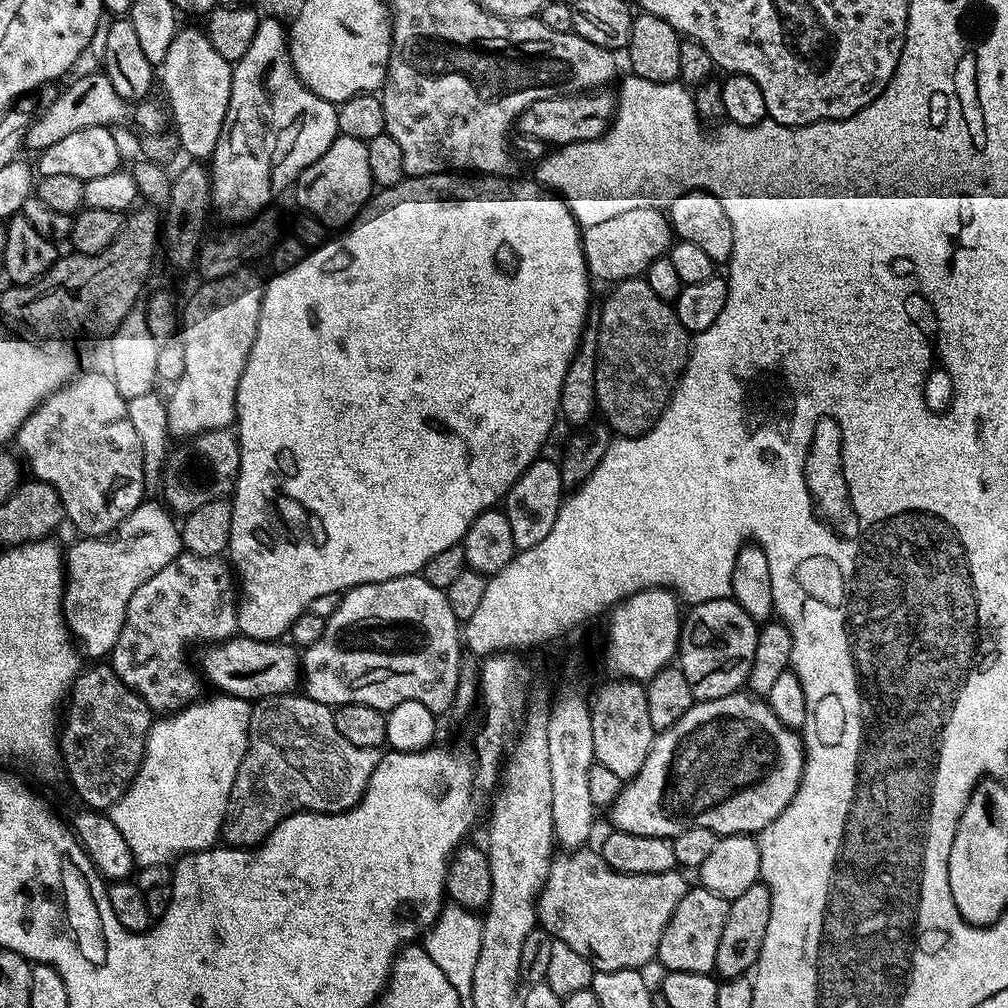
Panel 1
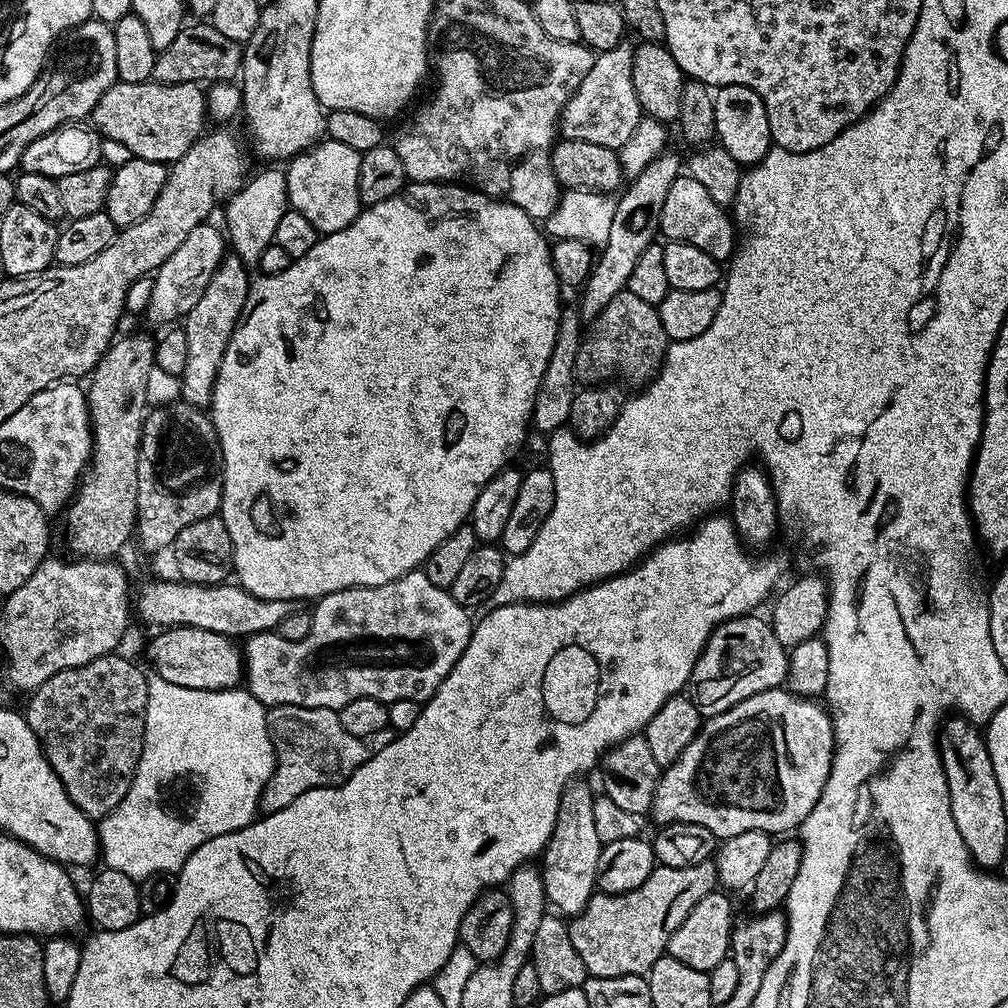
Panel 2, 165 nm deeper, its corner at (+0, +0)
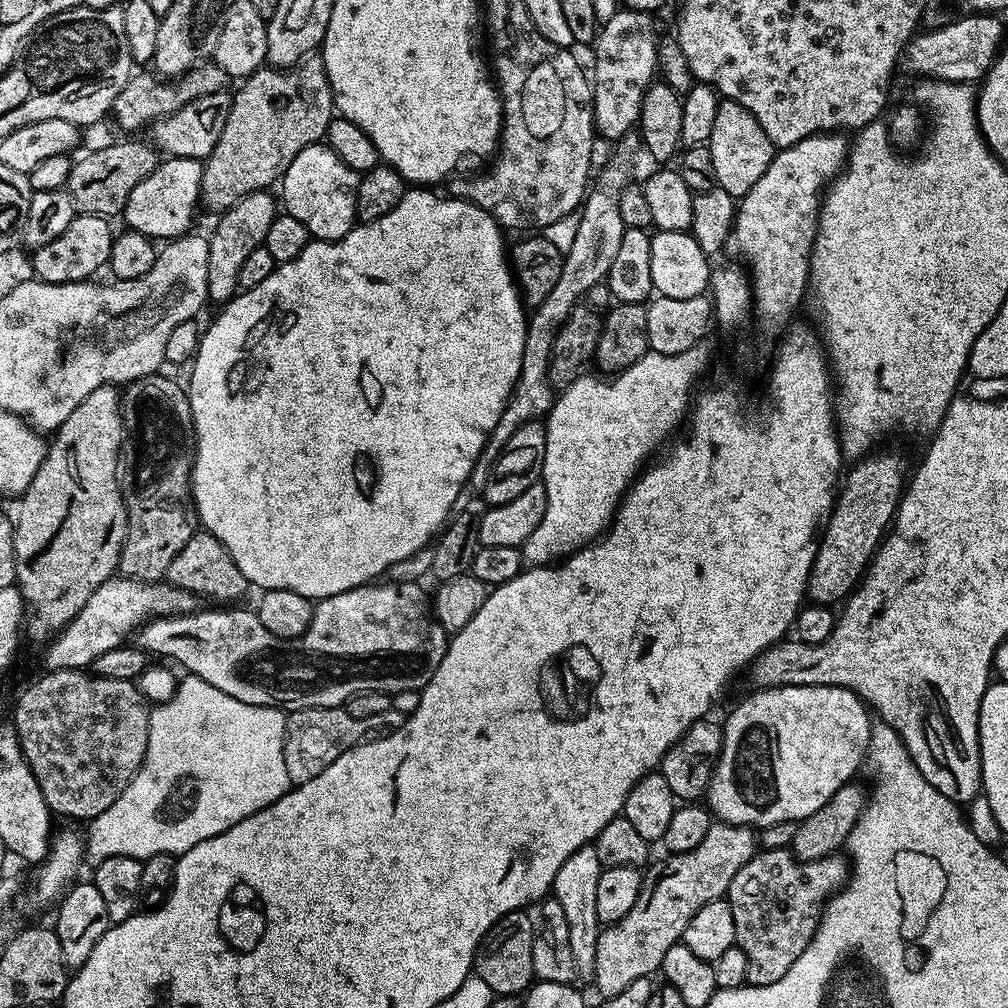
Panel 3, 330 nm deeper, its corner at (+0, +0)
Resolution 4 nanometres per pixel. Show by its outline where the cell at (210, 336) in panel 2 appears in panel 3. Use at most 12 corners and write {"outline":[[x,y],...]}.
{"outline":[[271,191],[246,194],[208,236],[208,298],[237,295],[242,262],[278,215]]}

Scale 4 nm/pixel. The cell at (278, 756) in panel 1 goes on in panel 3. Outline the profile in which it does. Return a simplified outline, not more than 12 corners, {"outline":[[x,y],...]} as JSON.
{"outline":[[298,708],[284,722],[286,774],[318,778],[371,728],[401,728],[396,708],[363,720],[338,708]]}

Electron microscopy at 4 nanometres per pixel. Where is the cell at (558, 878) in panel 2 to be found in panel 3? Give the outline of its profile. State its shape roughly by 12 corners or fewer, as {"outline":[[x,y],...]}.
{"outline":[[595,847],[562,864],[551,890],[566,913],[577,977],[594,974],[602,927]]}

